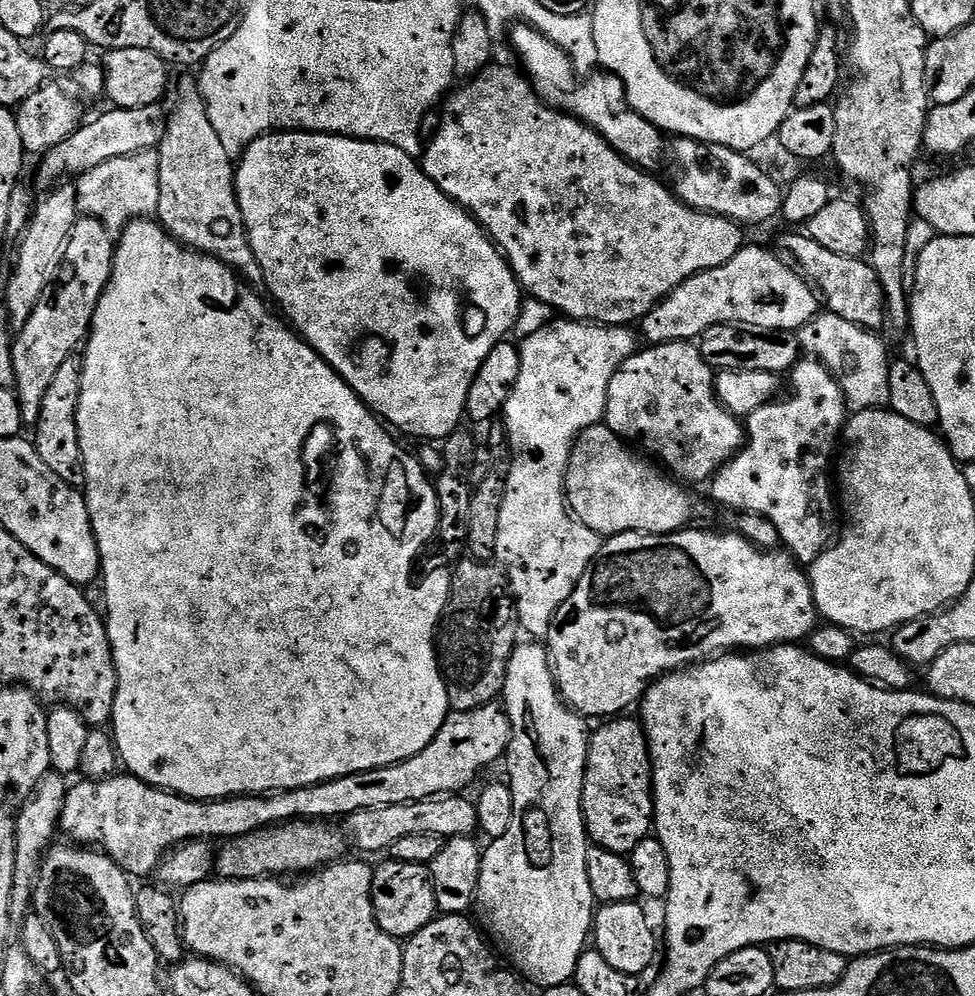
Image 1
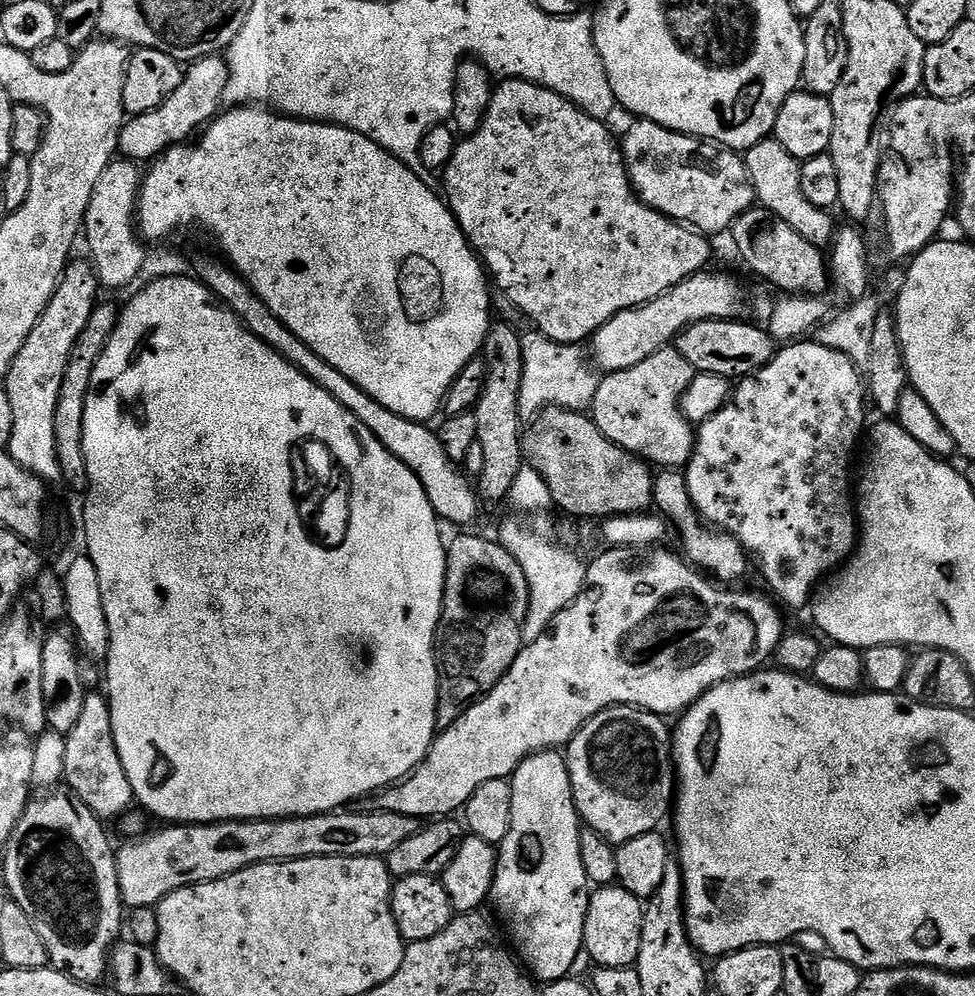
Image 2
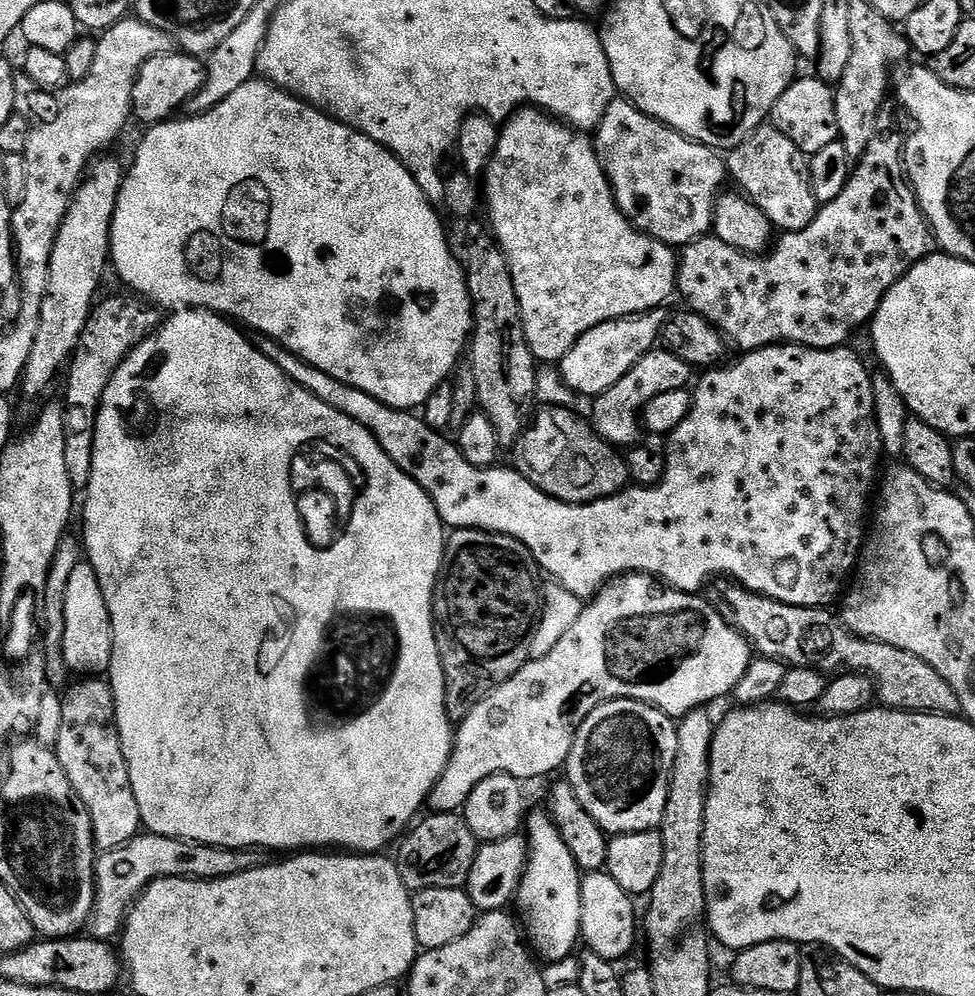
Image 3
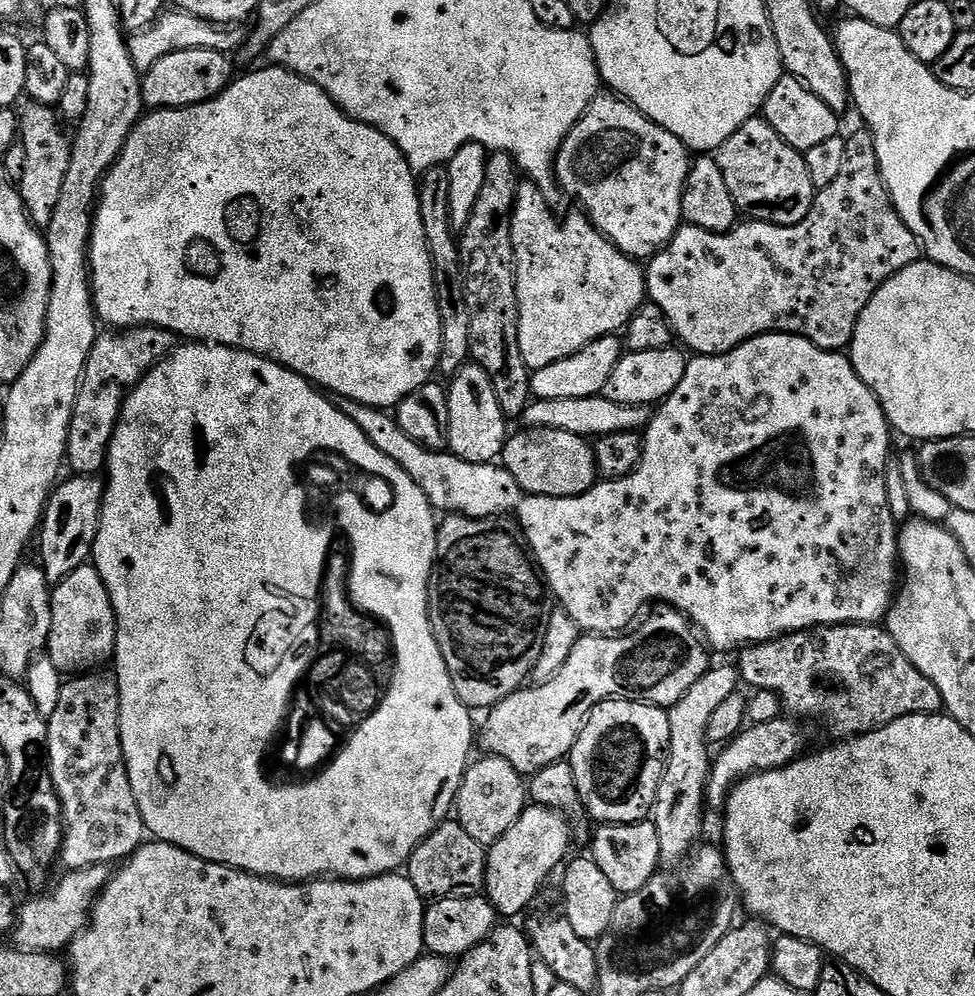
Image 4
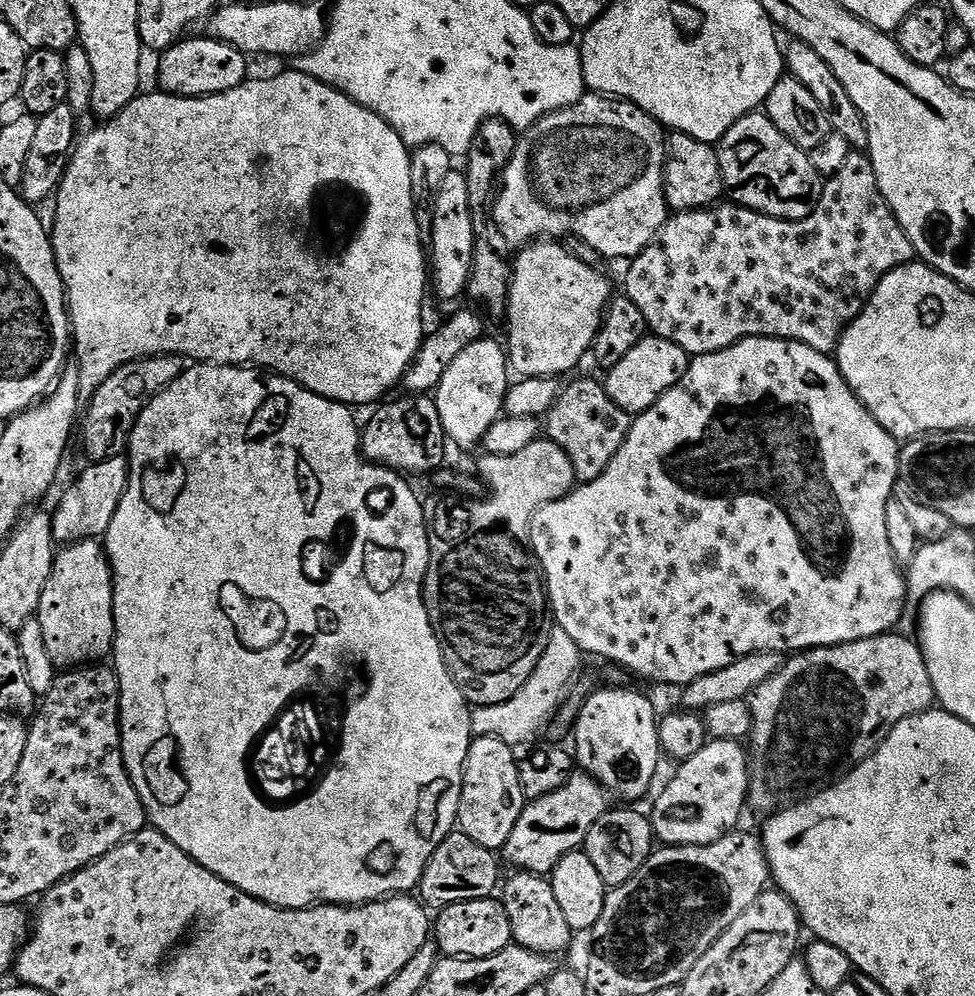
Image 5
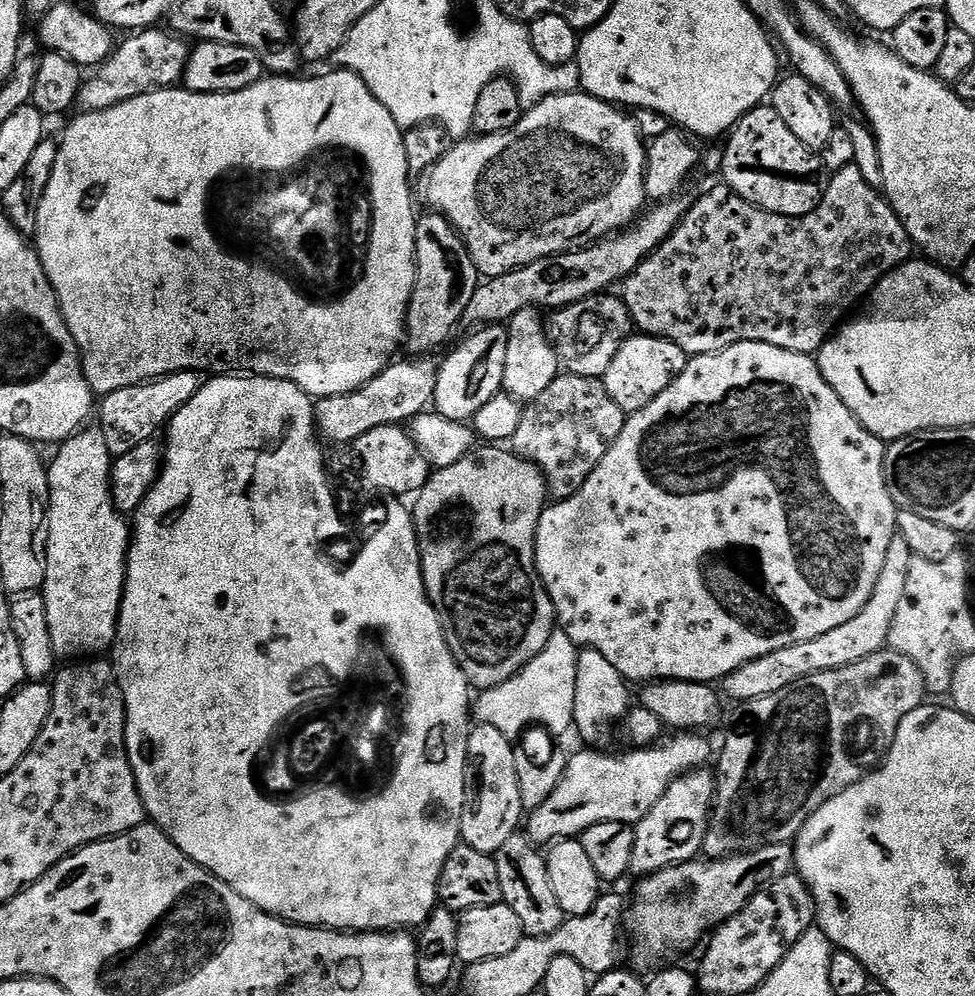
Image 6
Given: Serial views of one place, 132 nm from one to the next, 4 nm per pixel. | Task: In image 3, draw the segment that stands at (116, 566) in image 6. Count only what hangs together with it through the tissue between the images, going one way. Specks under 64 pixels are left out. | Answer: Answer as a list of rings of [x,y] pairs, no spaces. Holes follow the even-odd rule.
[[[81,562],[74,566],[66,586],[66,630],[62,630],[62,658],[69,673],[80,678],[96,678],[111,669],[112,645],[110,610],[106,610],[106,598],[102,598],[98,574],[94,574],[91,564]]]

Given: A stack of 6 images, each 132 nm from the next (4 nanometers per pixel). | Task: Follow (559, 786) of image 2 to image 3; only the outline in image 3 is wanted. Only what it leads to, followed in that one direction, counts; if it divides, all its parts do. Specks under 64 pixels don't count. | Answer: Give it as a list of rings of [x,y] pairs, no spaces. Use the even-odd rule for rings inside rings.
[[[529,811],[526,816],[526,839],[528,861],[520,879],[520,889],[514,897],[515,907],[520,907],[518,920],[541,961],[551,962],[573,955],[576,943],[581,943],[582,894],[580,881],[582,873],[574,862],[566,842],[558,834],[547,811]]]

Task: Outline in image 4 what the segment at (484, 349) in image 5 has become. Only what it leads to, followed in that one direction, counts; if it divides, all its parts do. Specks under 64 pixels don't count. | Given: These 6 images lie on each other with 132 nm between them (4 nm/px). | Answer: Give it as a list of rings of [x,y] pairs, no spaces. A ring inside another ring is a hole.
[[[475,364],[463,365],[461,369],[455,373],[455,376],[451,379],[452,384],[449,383],[447,393],[448,393],[448,409],[450,410],[450,418],[448,419],[448,448],[452,451],[456,457],[462,458],[463,461],[472,462],[475,465],[491,464],[497,461],[502,455],[504,450],[504,444],[508,437],[508,430],[506,430],[506,423],[508,423],[507,417],[504,415],[504,411],[501,410],[501,404],[498,402],[498,396],[494,391],[494,386],[492,380],[489,378],[488,372],[482,370],[481,367]]]

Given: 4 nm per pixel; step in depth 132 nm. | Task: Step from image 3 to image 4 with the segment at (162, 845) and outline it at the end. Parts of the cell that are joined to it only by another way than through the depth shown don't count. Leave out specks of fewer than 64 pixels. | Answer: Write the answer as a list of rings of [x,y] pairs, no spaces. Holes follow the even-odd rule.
[[[95,864],[89,868],[73,868],[63,873],[65,876],[56,884],[53,892],[36,896],[19,905],[14,925],[15,947],[31,952],[60,954],[72,943],[72,939],[88,927],[90,913],[100,892],[110,879],[110,868],[106,864]]]

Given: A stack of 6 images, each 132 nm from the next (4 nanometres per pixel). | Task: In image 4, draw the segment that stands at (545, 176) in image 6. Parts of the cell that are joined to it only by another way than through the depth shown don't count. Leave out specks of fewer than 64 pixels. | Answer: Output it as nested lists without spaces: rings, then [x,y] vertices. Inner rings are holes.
[[[601,94],[594,98],[592,104],[589,104],[586,114],[577,122],[574,130],[570,130],[568,137],[565,138],[564,145],[560,148],[560,153],[556,155],[554,175],[561,189],[565,188],[578,203],[584,204],[585,209],[583,208],[583,211],[588,219],[592,221],[592,224],[607,240],[610,240],[614,246],[618,246],[618,250],[622,250],[627,256],[632,257],[633,260],[644,262],[653,255],[654,250],[659,250],[665,244],[671,242],[674,234],[682,227],[682,221],[684,220],[682,194],[686,186],[689,167],[690,150],[674,134],[670,134],[670,130],[666,130],[662,126],[655,124],[650,118],[646,118],[646,114],[642,114],[624,97],[615,94]]]

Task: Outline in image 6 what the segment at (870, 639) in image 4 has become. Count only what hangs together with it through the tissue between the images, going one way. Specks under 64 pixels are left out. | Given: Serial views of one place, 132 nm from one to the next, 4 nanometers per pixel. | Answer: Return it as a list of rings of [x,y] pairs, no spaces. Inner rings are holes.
[[[885,650],[862,658],[862,662],[854,662],[854,666],[822,670],[786,686],[786,690],[778,690],[778,694],[747,701],[740,725],[736,732],[729,734],[720,752],[716,799],[703,855],[724,860],[766,846],[792,844],[816,812],[850,786],[861,783],[887,757],[896,742],[898,726],[902,726],[906,714],[920,710],[927,692],[922,670],[910,658],[895,650]]]

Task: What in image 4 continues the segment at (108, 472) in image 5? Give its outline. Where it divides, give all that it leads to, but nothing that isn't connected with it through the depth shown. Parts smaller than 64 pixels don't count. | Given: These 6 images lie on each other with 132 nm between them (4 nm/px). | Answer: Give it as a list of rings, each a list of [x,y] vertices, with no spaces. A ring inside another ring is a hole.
[[[72,474],[69,477],[69,480],[61,479],[49,496],[48,505],[44,507],[44,518],[38,529],[38,563],[44,569],[49,585],[52,586],[70,578],[74,570],[91,561],[92,547],[98,538],[98,526],[104,505],[105,481],[99,475]]]

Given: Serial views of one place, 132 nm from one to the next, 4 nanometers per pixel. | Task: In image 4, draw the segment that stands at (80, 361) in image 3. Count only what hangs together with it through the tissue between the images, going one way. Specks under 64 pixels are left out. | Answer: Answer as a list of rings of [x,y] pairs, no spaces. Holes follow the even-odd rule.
[[[146,324],[138,328],[104,330],[97,335],[80,380],[78,398],[68,431],[67,467],[78,476],[94,476],[105,471],[108,447],[129,392],[156,363],[171,356],[178,347],[175,332]]]

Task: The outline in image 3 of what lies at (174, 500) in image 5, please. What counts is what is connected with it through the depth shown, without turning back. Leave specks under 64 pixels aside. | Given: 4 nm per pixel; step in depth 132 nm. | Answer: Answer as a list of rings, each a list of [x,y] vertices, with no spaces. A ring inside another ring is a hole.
[[[182,308],[173,311],[169,316],[172,317],[169,320],[167,317],[156,331],[133,346],[131,354],[120,363],[118,370],[114,370],[106,386],[106,394],[102,394],[94,434],[94,466],[90,470],[90,482],[86,489],[88,497],[84,500],[82,548],[86,553],[87,563],[91,564],[94,574],[98,574],[102,598],[106,598],[106,610],[110,610],[113,643],[110,683],[116,703],[116,721],[122,742],[122,754],[130,770],[130,786],[134,786],[134,798],[138,798],[140,823],[153,836],[178,838],[219,848],[251,848],[267,850],[272,854],[292,854],[297,850],[347,850],[352,854],[383,853],[384,847],[392,839],[395,841],[403,837],[413,821],[421,815],[420,807],[423,809],[427,805],[428,796],[434,790],[442,770],[446,770],[452,753],[454,724],[449,720],[446,710],[444,671],[436,641],[436,621],[432,618],[432,598],[436,595],[436,580],[440,576],[444,557],[446,525],[441,520],[434,502],[430,502],[430,498],[422,490],[422,486],[418,486],[418,482],[408,477],[397,464],[378,484],[352,484],[308,490],[310,502],[304,500],[304,506],[292,506],[292,492],[284,492],[284,408],[294,398],[298,382],[294,382],[294,378],[290,378],[278,366],[274,366],[274,362],[270,362],[266,354],[257,350],[247,335],[244,337],[239,332],[241,329],[231,319],[216,312],[209,312],[207,308]],[[326,504],[330,504],[330,508],[334,508],[334,504],[350,504],[350,516],[312,516],[312,512],[334,512],[326,510]],[[292,508],[298,512],[298,516],[292,516]]]

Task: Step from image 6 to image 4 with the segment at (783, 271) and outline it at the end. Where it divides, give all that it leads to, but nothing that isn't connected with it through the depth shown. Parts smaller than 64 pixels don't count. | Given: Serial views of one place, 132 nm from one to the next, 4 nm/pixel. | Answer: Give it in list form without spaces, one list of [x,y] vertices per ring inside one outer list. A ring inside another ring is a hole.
[[[860,126],[857,132],[847,133],[846,158],[842,161],[842,171],[838,173],[837,180],[830,182],[830,186],[817,191],[814,202],[810,206],[810,214],[806,214],[806,218],[802,218],[802,222],[798,222],[794,226],[782,226],[781,224],[771,224],[765,220],[748,218],[737,223],[736,227],[729,232],[711,232],[701,228],[682,226],[674,234],[671,242],[665,244],[647,261],[648,300],[656,304],[658,310],[662,310],[662,314],[672,327],[675,339],[681,340],[679,343],[689,353],[697,356],[726,354],[740,344],[746,343],[747,340],[752,340],[756,336],[765,336],[771,332],[785,332],[791,336],[801,336],[814,342],[814,346],[819,348],[844,350],[852,343],[852,335],[858,326],[858,318],[862,314],[862,310],[866,310],[870,298],[874,298],[874,294],[879,290],[881,284],[887,282],[894,274],[901,272],[906,266],[910,266],[915,260],[921,259],[921,256],[920,240],[906,226],[906,222],[902,222],[902,218],[886,190],[886,182],[882,178],[878,166],[878,154],[874,150],[874,138],[867,127]]]

